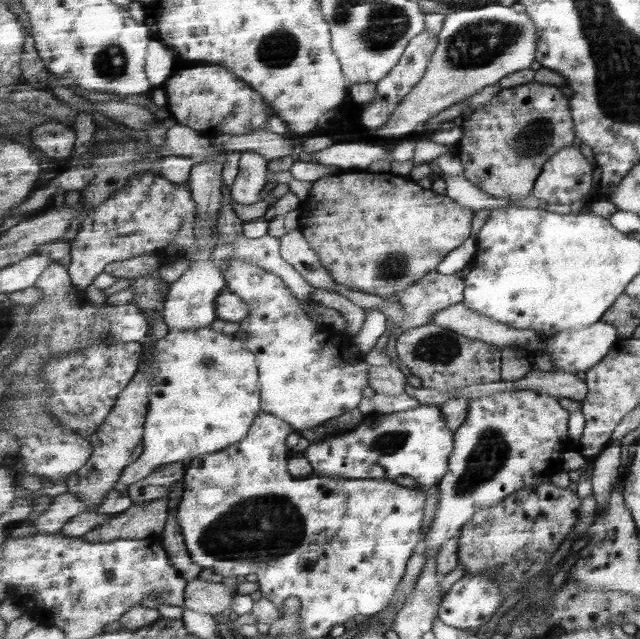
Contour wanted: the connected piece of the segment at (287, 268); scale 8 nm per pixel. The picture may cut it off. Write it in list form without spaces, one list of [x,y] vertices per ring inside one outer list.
[[[271,234],[257,239],[242,235],[233,243],[219,243],[214,258],[219,262],[227,258],[241,258],[267,271],[272,271],[285,281],[299,299],[308,301],[316,287],[286,259],[283,259],[281,246],[282,238],[273,237]]]

